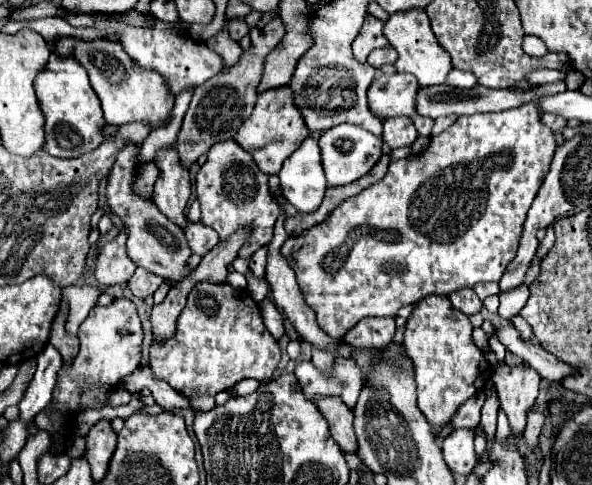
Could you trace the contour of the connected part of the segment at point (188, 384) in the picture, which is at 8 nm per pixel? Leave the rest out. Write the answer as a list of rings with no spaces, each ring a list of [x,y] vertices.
[[[198,284],[192,288],[188,304],[178,316],[176,332],[168,340],[152,340],[150,344],[150,370],[154,378],[168,382],[176,392],[186,398],[216,396],[218,392],[234,388],[236,382],[244,378],[256,378],[266,382],[272,378],[280,362],[280,348],[274,336],[266,330],[260,308],[248,294],[248,290],[232,288],[230,284]]]

